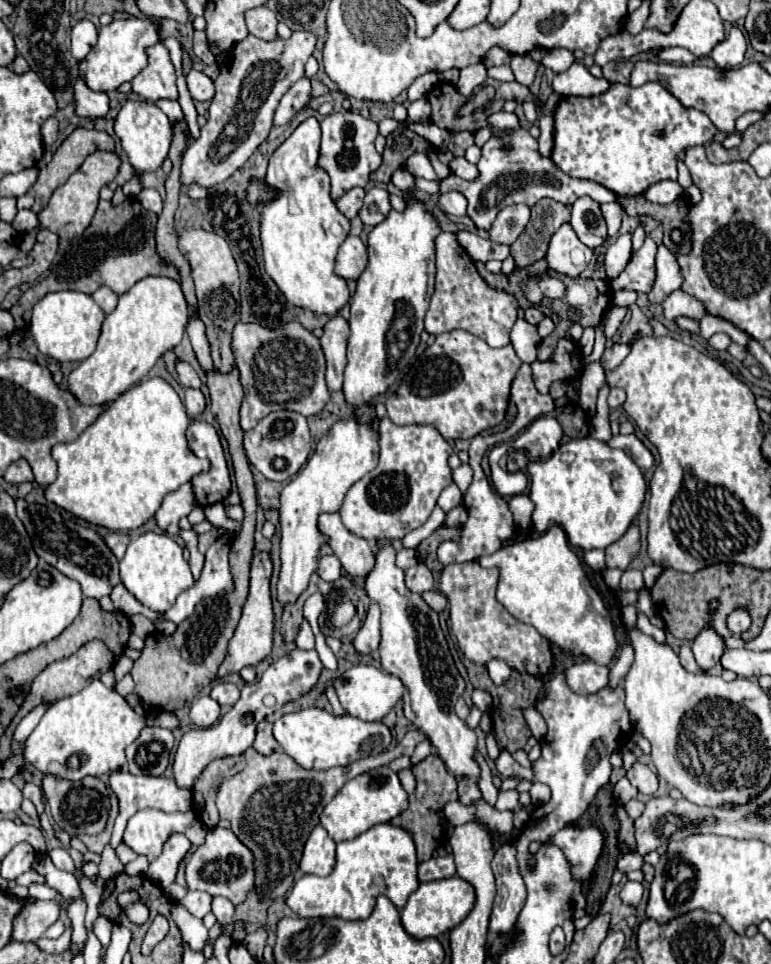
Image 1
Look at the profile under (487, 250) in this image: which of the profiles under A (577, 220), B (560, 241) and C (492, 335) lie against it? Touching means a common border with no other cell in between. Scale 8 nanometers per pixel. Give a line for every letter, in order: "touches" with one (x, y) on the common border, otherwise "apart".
A: apart
B: apart
C: touches (463, 247)

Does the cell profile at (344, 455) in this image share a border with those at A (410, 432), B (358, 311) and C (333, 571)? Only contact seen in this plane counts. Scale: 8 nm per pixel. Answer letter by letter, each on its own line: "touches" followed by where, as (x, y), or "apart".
A: touches (366, 473)
B: touches (359, 422)
C: touches (318, 564)

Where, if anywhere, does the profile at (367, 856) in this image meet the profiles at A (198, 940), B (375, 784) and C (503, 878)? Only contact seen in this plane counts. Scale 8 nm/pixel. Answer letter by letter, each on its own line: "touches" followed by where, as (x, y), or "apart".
A: apart
B: touches (365, 831)
C: apart

